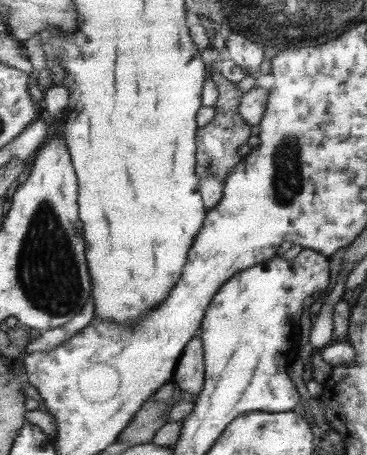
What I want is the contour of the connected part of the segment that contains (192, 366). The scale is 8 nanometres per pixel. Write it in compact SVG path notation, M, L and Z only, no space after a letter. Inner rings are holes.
M201 333L194 335L194 339L186 346L174 375L176 387L197 395L203 390L206 379L205 349Z

